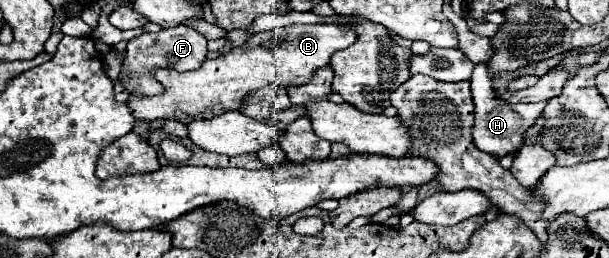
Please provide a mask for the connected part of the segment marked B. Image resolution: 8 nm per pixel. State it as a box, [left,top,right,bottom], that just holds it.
[126,24,356,126]

